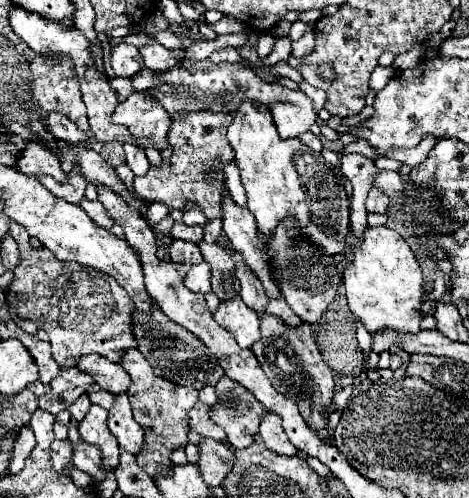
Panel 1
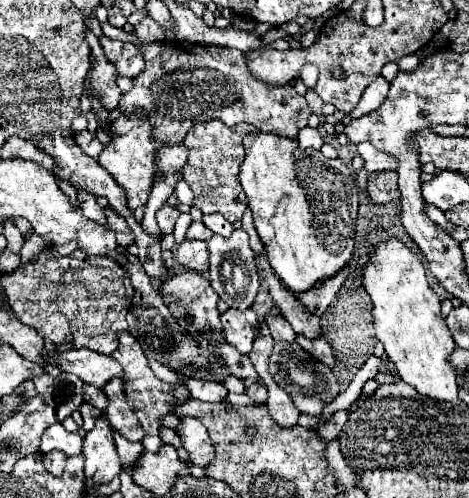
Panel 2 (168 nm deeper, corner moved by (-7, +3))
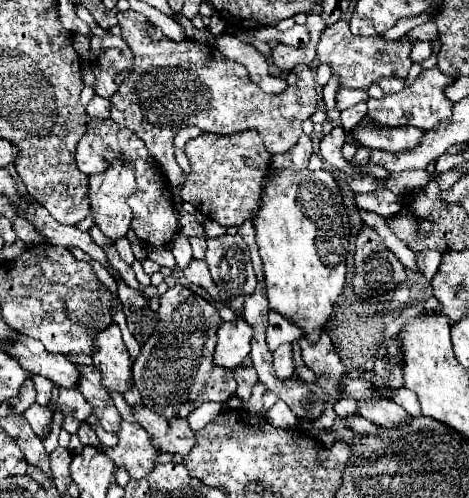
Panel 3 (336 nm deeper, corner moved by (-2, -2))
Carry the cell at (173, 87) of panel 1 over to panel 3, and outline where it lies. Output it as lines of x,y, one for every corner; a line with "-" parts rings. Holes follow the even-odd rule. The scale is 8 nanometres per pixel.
132,9
118,13
118,25
122,27
122,39
130,45
132,53
134,41
138,41
138,51
134,53
134,67
130,75
110,99
110,119
128,127
146,143
148,151
160,163
170,185
174,187
184,181
182,169
172,153
172,137
180,129
194,125
198,129
222,135
256,129
262,135
266,149
274,155
286,153
290,147
294,147
302,135
302,123
318,109
320,93
308,69
298,73
298,85
286,87
286,91
278,95
270,95
250,83
246,69
240,63
222,57
214,45
198,43
194,39
174,43
164,37
144,15

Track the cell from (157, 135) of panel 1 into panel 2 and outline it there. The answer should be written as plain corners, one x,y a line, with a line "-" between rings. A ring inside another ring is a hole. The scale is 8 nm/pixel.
135,112
131,116
119,116
111,124
111,142
97,158
99,166
103,166
119,186
123,186
127,194
129,210
135,210
137,206
145,206
151,192
153,174
155,174
155,150
161,148
157,142
151,140
151,132
153,132
153,126
147,122
145,114

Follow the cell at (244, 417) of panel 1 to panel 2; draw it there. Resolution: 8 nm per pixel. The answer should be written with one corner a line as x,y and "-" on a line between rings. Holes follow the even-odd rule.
245,382
245,388
247,388
247,396
251,396
253,400
257,402
265,402
267,400
267,388
263,386
263,382

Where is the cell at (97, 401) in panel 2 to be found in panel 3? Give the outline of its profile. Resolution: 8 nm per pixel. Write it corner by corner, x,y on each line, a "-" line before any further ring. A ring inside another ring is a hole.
60,389
60,397
56,401
58,409
62,409
64,415
72,415
80,421
84,421
86,417
90,417
94,413
92,405
82,397
82,393
78,389

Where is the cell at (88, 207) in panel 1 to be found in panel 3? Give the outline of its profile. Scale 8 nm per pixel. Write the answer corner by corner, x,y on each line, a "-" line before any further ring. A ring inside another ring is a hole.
120,237
116,239
116,249
118,249
118,255
122,257
124,263
132,263
134,261
134,255
132,255
132,247
130,247
130,241
126,237

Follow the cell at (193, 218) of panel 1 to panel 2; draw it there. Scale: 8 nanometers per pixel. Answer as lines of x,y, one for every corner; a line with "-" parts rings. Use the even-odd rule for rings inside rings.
209,214
209,216
203,216
203,224
213,230
215,234
221,234
221,236
229,236
233,232
233,224
229,224
221,214

